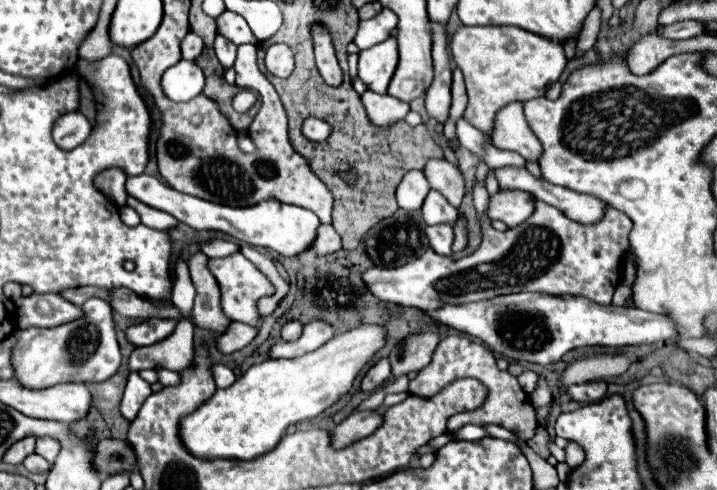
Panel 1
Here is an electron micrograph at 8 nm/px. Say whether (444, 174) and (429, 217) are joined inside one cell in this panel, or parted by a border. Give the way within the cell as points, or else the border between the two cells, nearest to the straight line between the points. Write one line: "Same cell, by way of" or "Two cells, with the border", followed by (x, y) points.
Two cells, with the border (431, 189), (440, 191), (440, 193), (442, 193), (444, 197), (448, 198), (448, 201), (454, 207), (459, 208)

